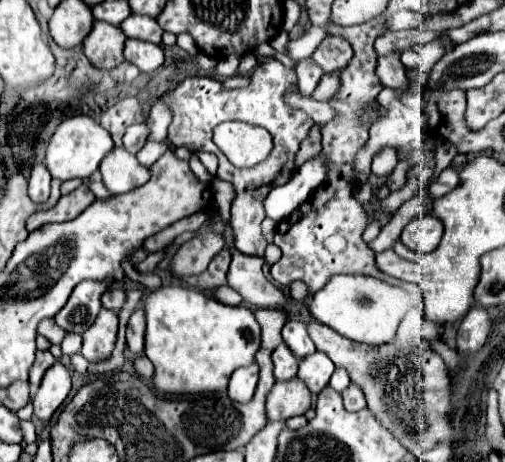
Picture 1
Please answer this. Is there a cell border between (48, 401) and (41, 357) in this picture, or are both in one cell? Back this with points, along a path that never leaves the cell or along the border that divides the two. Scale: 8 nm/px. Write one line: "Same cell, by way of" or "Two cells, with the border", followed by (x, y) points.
Two cells, with the border (32, 396), (38, 391), (46, 370), (49, 370), (50, 366), (53, 366), (57, 361)

